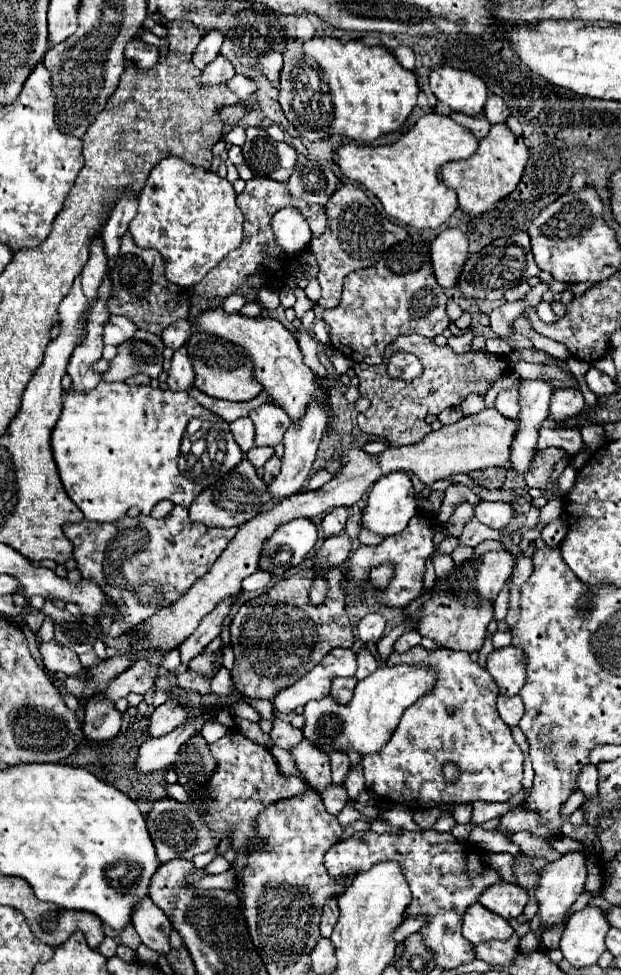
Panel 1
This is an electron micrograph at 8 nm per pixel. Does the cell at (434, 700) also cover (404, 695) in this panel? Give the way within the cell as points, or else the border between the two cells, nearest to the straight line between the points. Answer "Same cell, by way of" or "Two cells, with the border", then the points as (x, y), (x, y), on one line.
Two cells, with the border (399, 722), (403, 713), (413, 703), (416, 703), (419, 697), (426, 695), (433, 688), (436, 679), (434, 673)

